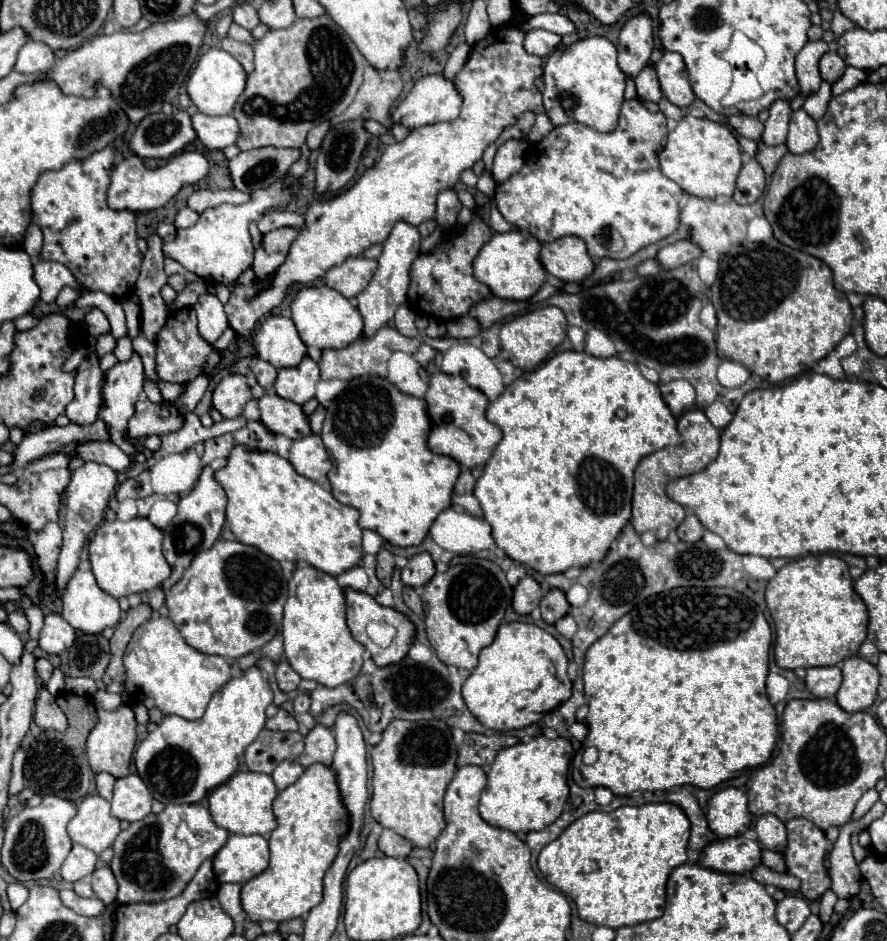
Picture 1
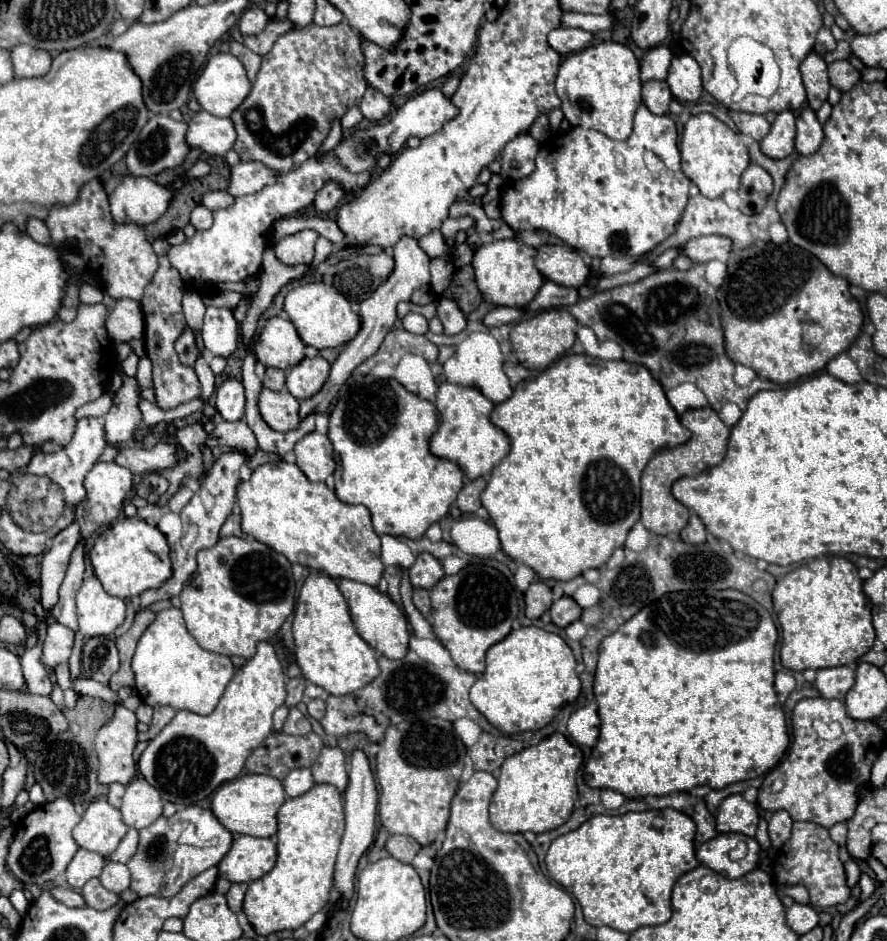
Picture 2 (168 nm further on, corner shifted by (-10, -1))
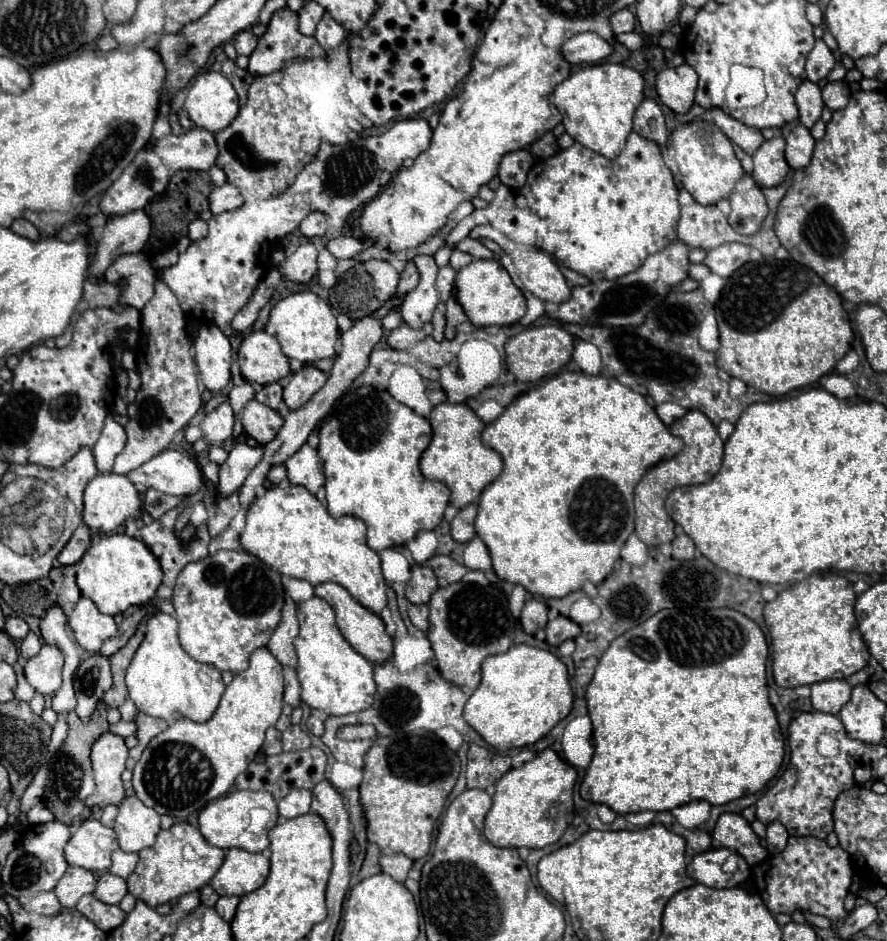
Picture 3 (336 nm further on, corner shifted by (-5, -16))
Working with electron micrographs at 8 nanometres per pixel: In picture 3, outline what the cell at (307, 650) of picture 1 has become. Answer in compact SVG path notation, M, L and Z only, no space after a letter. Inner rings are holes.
M310 598L298 606L300 634L294 640L298 654L298 680L302 686L302 700L328 716L346 716L362 712L372 706L376 684L372 662L360 656L340 634L334 610L322 598Z

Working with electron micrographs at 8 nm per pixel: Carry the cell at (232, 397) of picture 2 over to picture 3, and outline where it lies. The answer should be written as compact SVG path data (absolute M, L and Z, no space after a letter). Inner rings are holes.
M228 402L220 404L202 418L202 422L200 422L202 438L210 446L220 444L220 442L224 442L224 440L228 440L232 436L232 426L234 426L232 406Z

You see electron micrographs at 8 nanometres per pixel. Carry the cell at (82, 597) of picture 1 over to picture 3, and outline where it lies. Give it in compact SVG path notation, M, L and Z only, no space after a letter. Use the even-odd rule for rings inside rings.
M82 596L80 602L74 606L74 612L68 618L68 624L74 632L76 642L90 654L98 652L102 642L106 642L116 634L114 618L102 614L96 608L96 604L86 596Z

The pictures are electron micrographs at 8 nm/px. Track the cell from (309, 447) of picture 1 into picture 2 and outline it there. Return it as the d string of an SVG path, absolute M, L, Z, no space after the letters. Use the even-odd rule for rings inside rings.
M317 431L297 441L295 455L297 455L297 465L307 475L309 481L325 481L329 475L333 475L337 467L329 437Z

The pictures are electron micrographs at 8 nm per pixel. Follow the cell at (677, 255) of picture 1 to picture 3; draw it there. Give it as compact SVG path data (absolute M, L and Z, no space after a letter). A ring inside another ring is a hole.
M722 244L714 250L708 252L704 264L718 276L728 278L730 274L734 274L740 266L744 266L750 260L750 252L752 248L746 244Z

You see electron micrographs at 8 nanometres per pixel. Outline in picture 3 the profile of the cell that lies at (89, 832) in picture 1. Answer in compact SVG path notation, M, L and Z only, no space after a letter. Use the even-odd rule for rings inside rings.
M86 820L72 834L64 848L64 858L70 866L80 866L92 872L110 868L110 854L118 850L116 834L100 820Z

